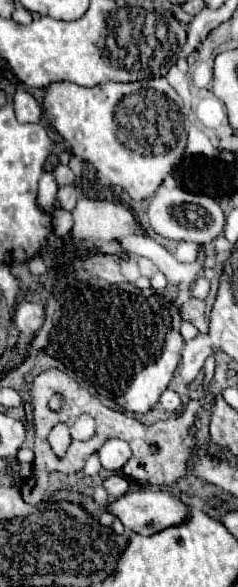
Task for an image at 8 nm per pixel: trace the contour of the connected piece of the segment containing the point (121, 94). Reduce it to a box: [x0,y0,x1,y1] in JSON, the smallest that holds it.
[43,78,187,244]

